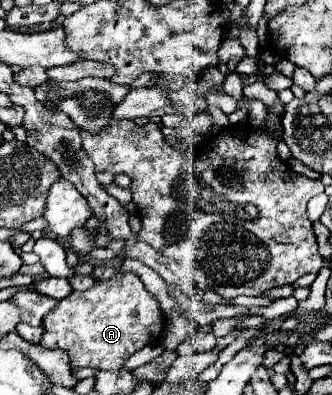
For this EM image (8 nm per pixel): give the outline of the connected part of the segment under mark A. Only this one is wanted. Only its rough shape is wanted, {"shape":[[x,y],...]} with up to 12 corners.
{"shape":[[137,274],[71,292],[41,346],[119,370],[167,320]]}

